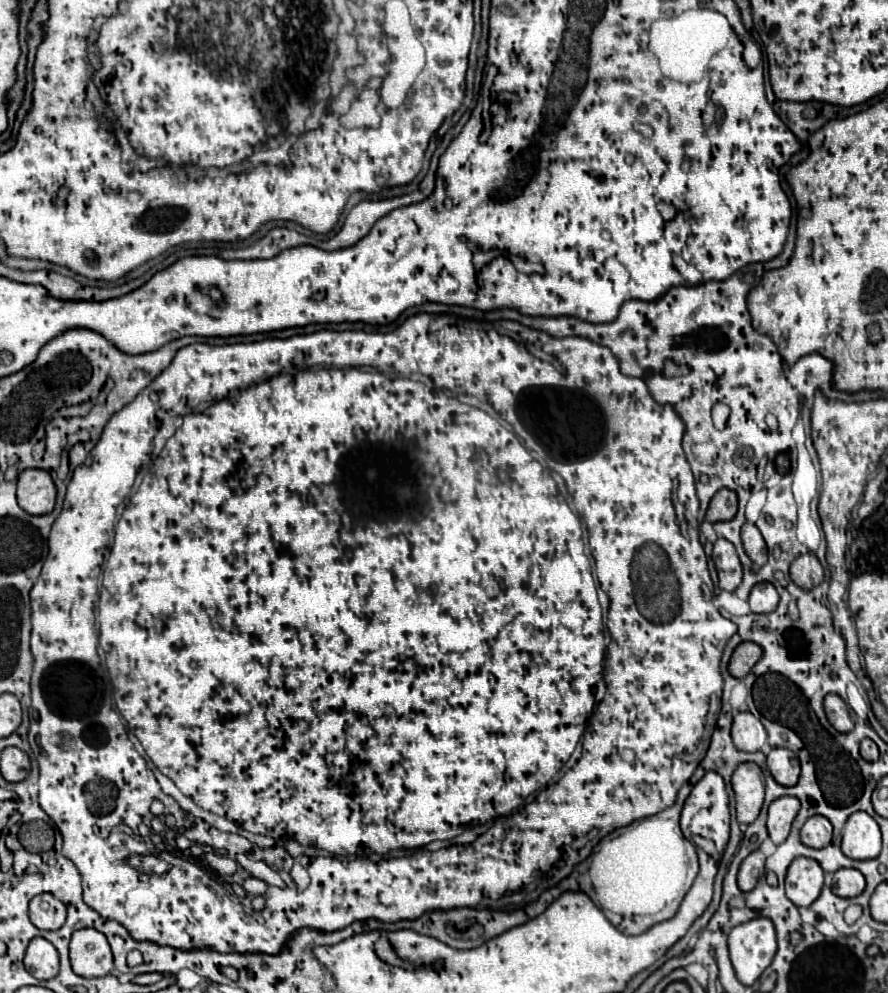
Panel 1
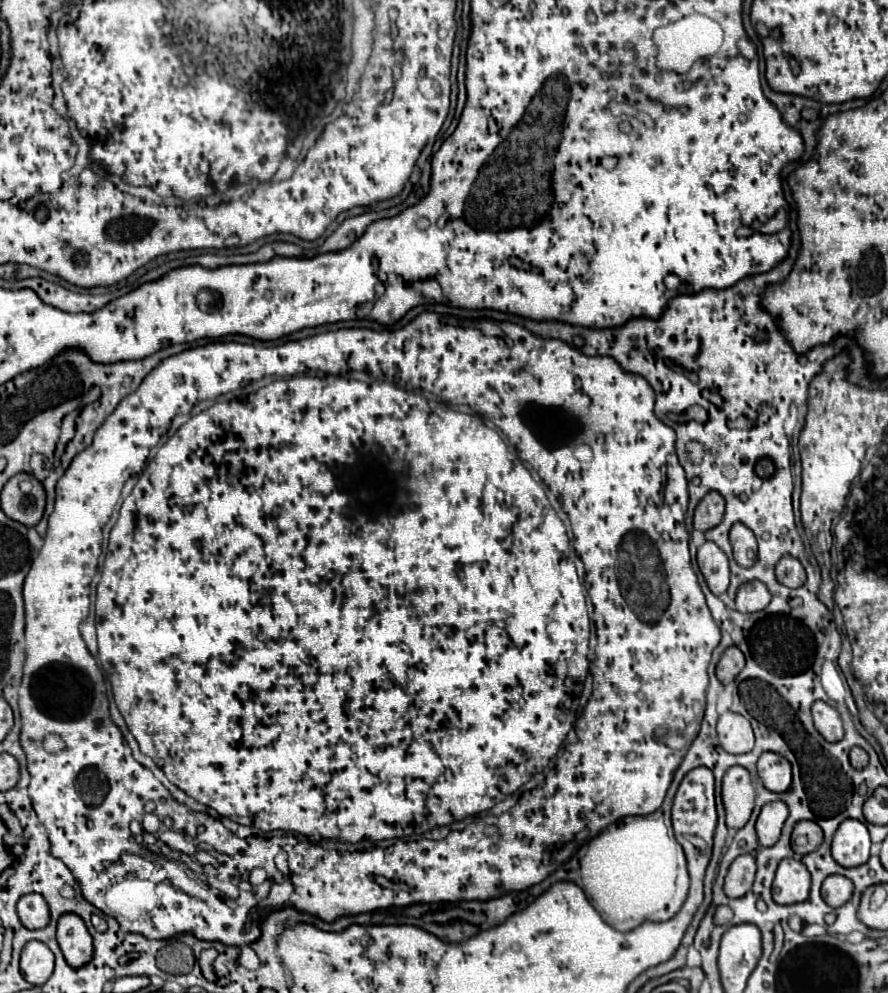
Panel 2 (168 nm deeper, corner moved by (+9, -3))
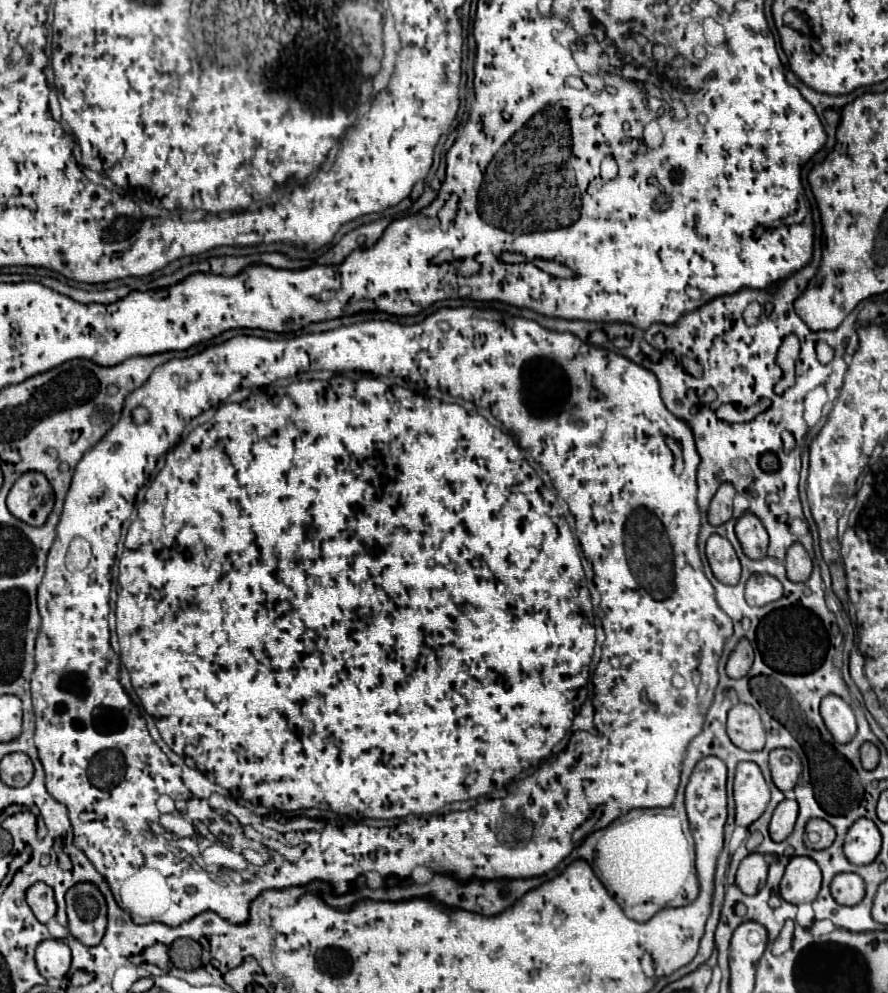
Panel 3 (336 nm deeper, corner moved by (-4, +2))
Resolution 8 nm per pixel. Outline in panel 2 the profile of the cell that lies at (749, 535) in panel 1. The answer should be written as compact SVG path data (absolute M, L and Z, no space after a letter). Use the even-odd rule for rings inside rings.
M735 523L731 527L731 545L733 545L733 557L741 567L751 567L757 559L757 541L751 529L747 529L743 523Z

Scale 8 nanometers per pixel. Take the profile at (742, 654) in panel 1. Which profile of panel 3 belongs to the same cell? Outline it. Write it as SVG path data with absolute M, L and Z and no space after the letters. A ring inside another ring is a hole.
M742 638L742 640L736 644L736 648L734 648L734 652L730 654L730 658L728 658L726 674L728 674L730 678L744 678L744 676L748 674L750 666L752 666L752 660L754 660L752 644L750 644L746 638Z

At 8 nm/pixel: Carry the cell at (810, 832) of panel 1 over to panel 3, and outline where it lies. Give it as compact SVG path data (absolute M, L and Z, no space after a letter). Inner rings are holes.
M810 820L810 822L806 824L806 834L810 834L810 832L818 832L818 834L820 834L820 840L818 840L816 844L808 842L808 838L806 838L806 846L812 848L812 850L824 850L824 848L828 848L828 846L834 842L834 838L836 838L834 828L832 828L826 820Z

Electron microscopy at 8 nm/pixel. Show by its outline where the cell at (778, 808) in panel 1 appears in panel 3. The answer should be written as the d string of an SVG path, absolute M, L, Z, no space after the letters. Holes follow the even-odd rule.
M782 800L776 810L774 816L770 820L770 838L774 842L782 842L794 828L798 816L798 804L796 800Z

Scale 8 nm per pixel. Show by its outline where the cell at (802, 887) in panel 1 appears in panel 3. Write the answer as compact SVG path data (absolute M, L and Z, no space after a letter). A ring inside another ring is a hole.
M794 856L786 866L780 882L780 896L790 904L814 902L818 896L822 874L818 864L808 856Z

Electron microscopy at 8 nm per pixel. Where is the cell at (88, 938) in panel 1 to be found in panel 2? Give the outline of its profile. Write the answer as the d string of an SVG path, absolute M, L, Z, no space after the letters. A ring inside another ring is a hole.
M73 913L63 915L57 925L57 941L69 967L85 967L85 963L93 959L93 937L89 935L81 917Z

